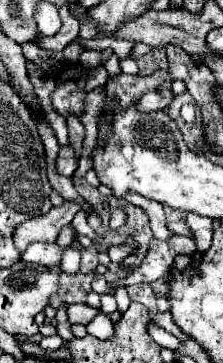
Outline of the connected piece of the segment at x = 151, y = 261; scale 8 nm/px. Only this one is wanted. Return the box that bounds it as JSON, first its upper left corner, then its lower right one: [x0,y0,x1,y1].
[109,235,196,295]

